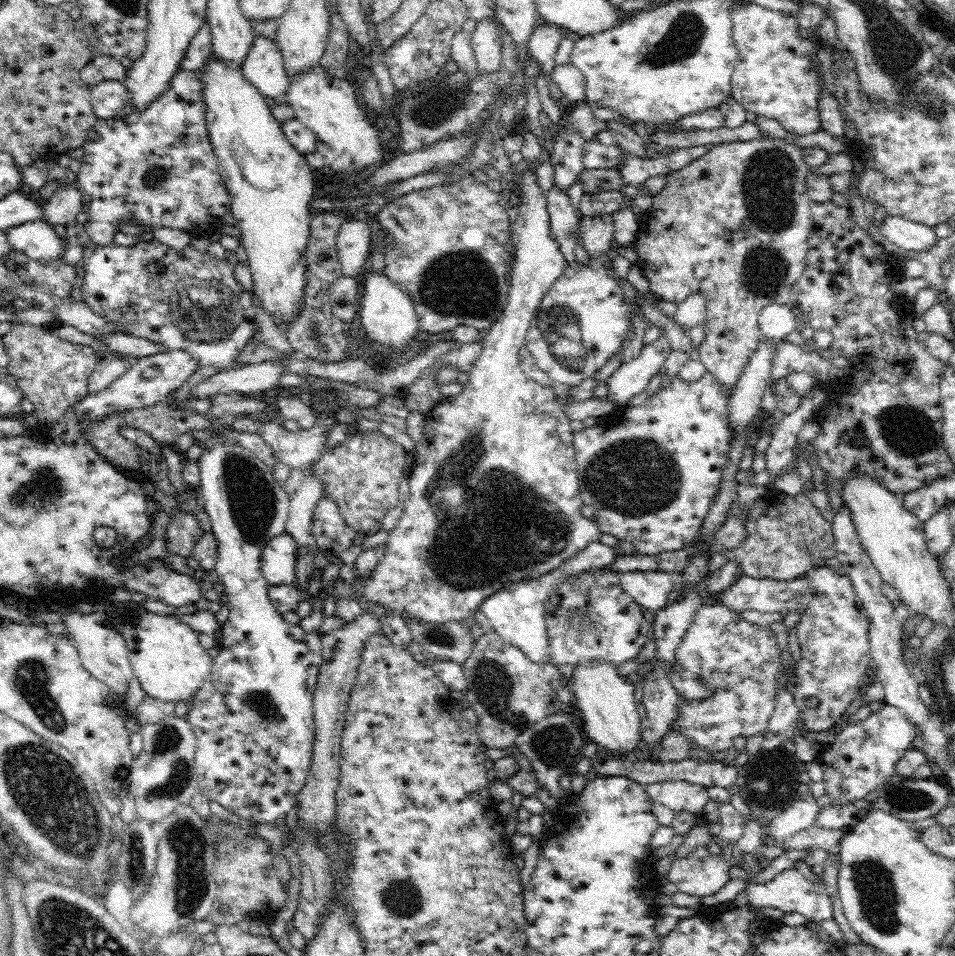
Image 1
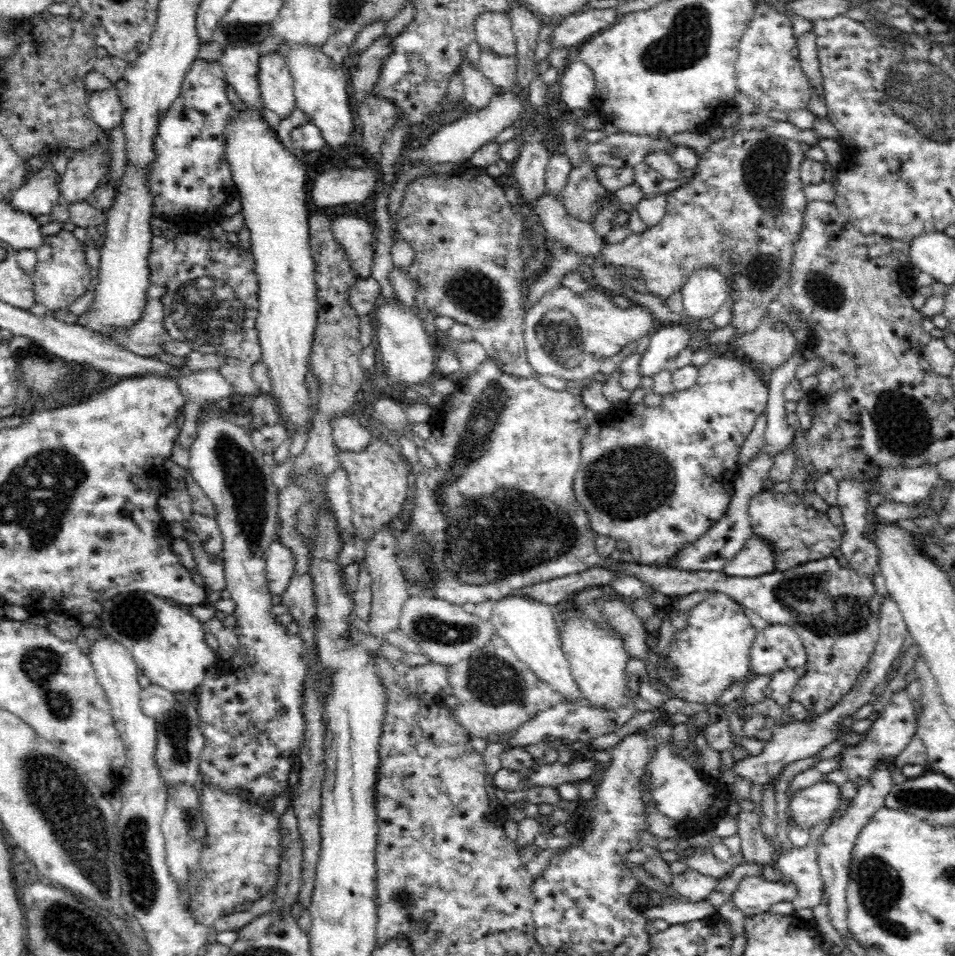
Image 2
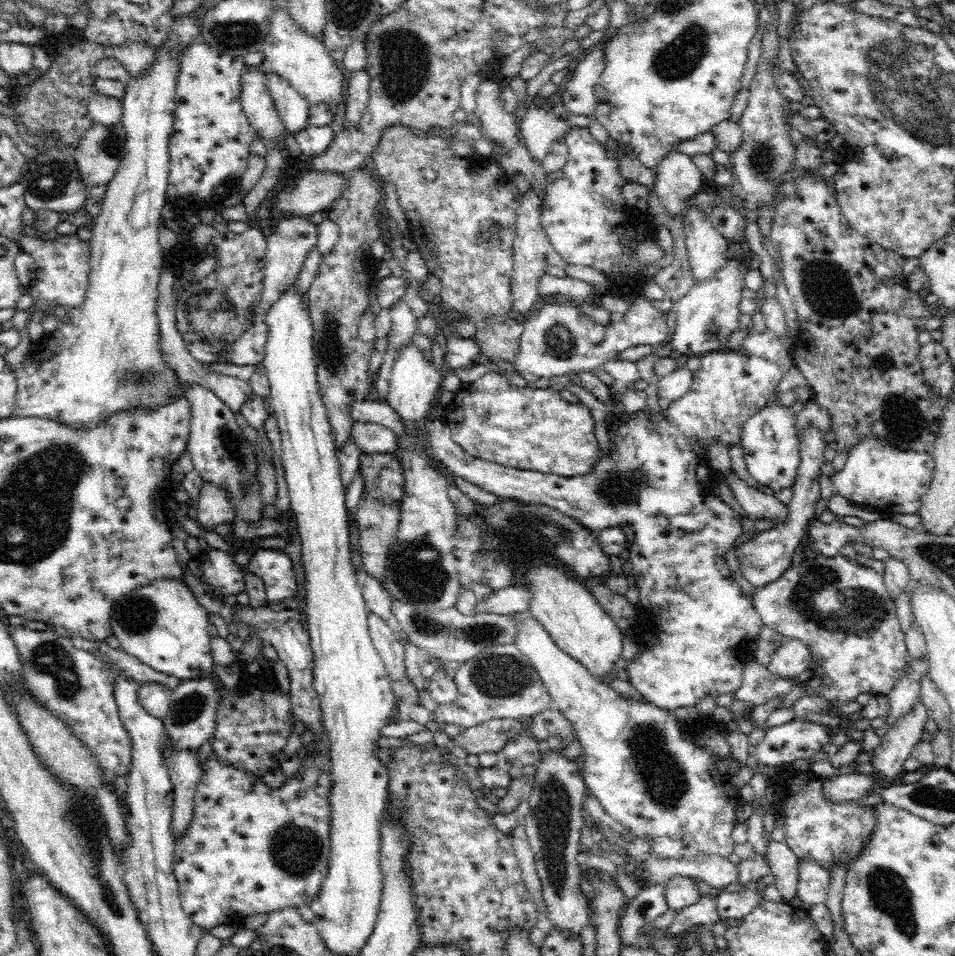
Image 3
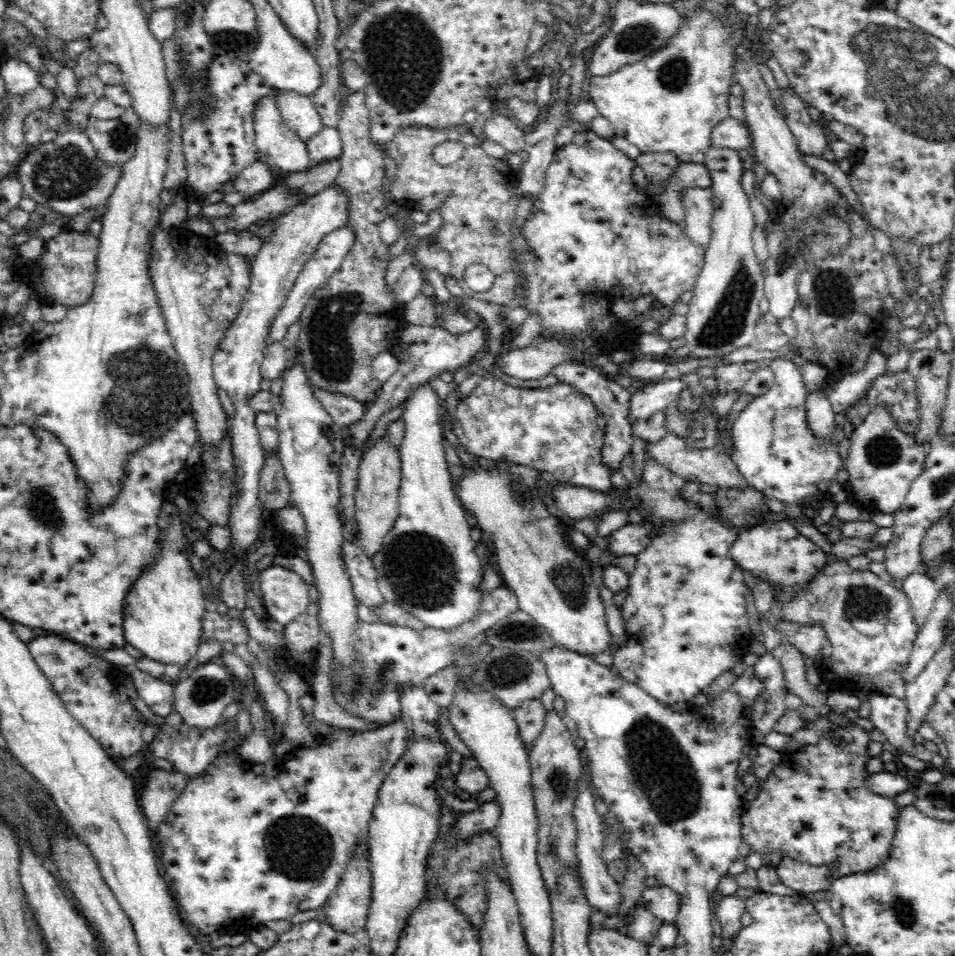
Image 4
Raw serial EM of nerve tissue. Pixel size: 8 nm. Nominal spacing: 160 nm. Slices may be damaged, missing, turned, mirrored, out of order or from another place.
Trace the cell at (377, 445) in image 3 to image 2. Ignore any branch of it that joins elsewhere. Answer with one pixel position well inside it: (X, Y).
(347, 434)

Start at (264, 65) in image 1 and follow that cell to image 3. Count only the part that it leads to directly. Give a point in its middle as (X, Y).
(292, 107)

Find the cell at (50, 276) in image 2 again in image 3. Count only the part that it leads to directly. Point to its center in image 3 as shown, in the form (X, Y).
(62, 264)

